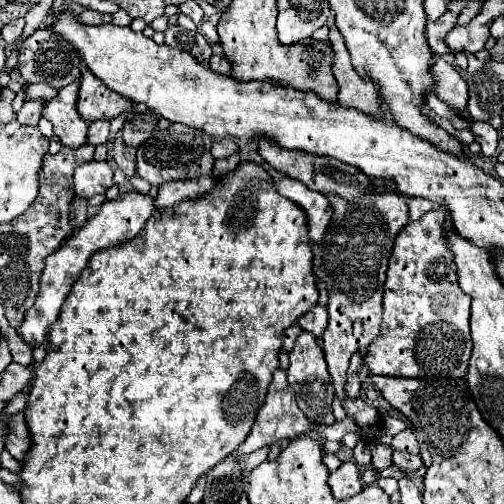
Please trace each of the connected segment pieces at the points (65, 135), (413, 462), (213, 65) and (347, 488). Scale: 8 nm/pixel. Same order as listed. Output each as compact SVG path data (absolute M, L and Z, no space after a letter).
M74 81L72 85L60 89L58 97L50 99L42 111L42 115L52 123L60 143L68 147L80 147L88 141L88 125L76 111L78 85L80 81Z
M392 451L392 463L398 465L402 471L416 471L422 465L420 455L404 453L404 451Z
M212 55L210 59L210 69L214 73L230 73L232 71L232 63L228 61L228 57L224 55Z
M354 461L342 463L336 471L332 471L328 477L328 485L332 489L334 499L338 499L338 501L358 495L364 487L364 483L360 479L360 469Z

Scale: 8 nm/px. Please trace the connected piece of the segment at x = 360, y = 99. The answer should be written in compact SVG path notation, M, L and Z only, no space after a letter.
M334 17L328 19L328 41L332 45L334 51L334 59L332 59L332 73L340 85L340 93L338 93L338 103L340 105L348 105L348 107L356 107L368 115L374 117L382 117L380 105L378 105L378 95L376 95L376 87L372 83L372 79L368 77L360 77L350 61L350 53L344 45L344 39L340 35L340 31L336 29Z

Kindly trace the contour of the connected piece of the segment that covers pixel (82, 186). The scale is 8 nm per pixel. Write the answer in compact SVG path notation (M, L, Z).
M90 161L76 169L74 173L74 191L78 197L90 199L92 195L104 193L114 185L112 167L106 161Z

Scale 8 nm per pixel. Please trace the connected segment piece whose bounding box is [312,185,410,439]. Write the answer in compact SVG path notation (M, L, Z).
M368 187L360 201L346 201L342 197L328 197L332 207L332 221L324 233L320 243L312 241L312 265L314 275L326 281L330 291L328 313L330 321L326 331L318 337L318 345L322 347L328 363L328 371L334 379L336 395L340 397L348 415L352 415L364 437L372 439L380 433L380 415L378 409L370 407L362 399L350 401L344 395L346 371L350 365L350 355L358 351L360 345L370 345L380 333L380 319L382 319L382 293L384 293L384 279L388 269L388 259L392 255L394 239L404 225L408 225L408 203L404 197L380 189Z

